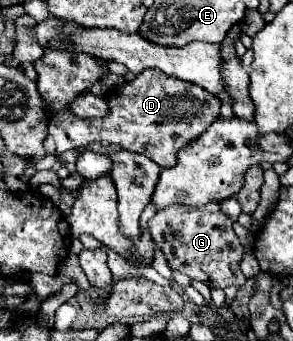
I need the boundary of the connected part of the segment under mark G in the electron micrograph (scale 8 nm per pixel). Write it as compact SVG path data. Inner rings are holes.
M213 201L213 205L205 205L201 209L171 205L169 209L159 209L147 225L153 241L163 251L171 269L177 269L211 289L225 289L229 285L243 285L247 281L239 267L245 251L233 231L233 221L223 213L221 203Z

